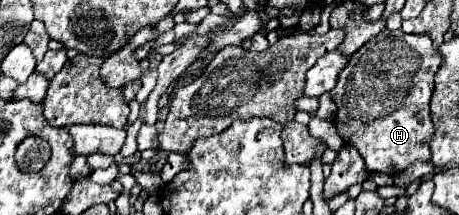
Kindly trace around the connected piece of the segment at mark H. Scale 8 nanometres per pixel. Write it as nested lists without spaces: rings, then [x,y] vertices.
[[[382,30],[370,42],[350,56],[350,62],[338,74],[336,86],[330,90],[332,100],[338,106],[334,126],[342,134],[344,144],[354,146],[372,174],[398,174],[416,162],[430,160],[430,140],[434,136],[434,124],[430,118],[430,98],[434,90],[434,74],[442,60],[428,36],[406,34],[402,30]]]

